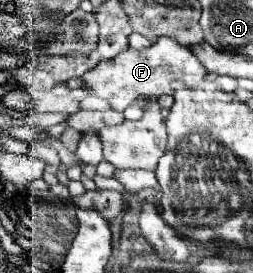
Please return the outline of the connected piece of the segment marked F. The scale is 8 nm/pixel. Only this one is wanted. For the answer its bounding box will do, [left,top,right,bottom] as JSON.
[82,38,208,112]

